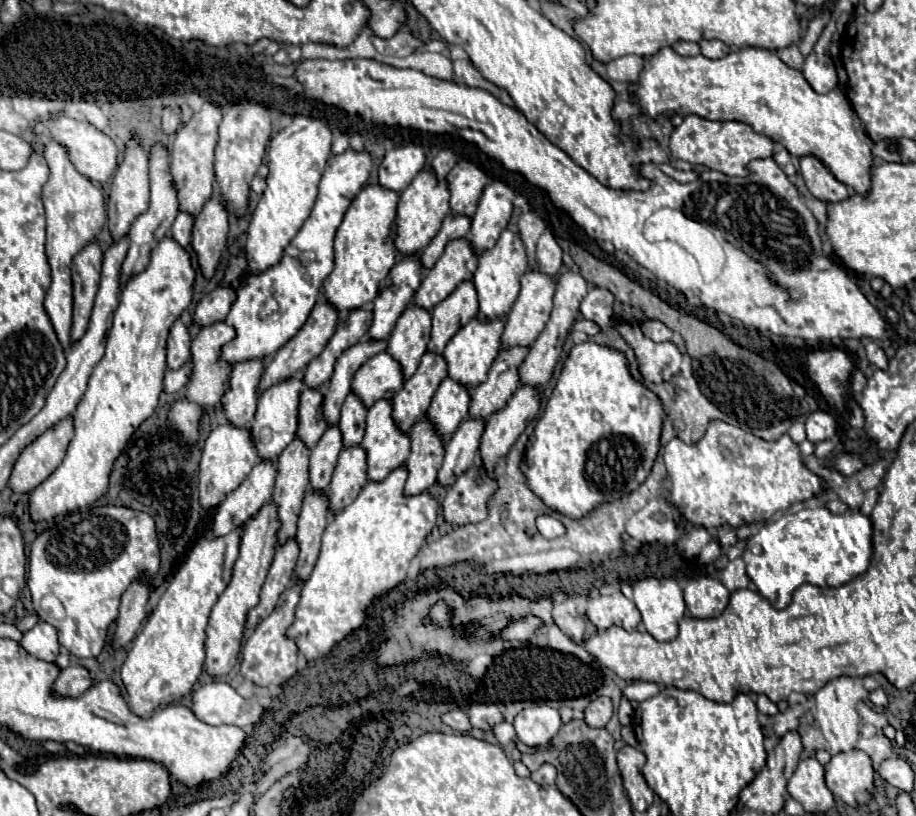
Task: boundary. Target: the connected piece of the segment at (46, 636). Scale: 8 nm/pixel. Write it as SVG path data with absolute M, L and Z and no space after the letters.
M39 621L33 629L29 629L23 635L21 647L35 659L49 661L53 663L59 655L59 641L57 641L57 631L53 625L47 621Z

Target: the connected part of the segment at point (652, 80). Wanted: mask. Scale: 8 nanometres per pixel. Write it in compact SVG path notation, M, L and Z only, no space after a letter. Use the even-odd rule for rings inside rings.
M671 47L659 49L655 55L645 59L643 71L637 77L637 89L633 91L641 113L647 119L673 117L673 115L699 115L711 121L741 121L749 123L755 133L765 135L781 143L791 155L815 155L821 159L829 171L845 185L853 187L857 193L869 189L869 165L873 165L873 141L865 133L857 113L853 113L847 95L841 87L819 95L815 93L801 71L785 65L777 53L759 47L741 47L739 51L727 53L721 59L707 59L705 55L681 57Z

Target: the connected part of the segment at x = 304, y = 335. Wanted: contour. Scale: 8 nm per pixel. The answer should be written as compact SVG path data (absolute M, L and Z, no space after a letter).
M321 301L319 305L315 305L313 311L311 311L311 315L309 315L309 319L307 319L307 323L299 329L299 333L297 333L295 337L291 337L291 339L275 353L275 357L267 363L267 367L265 367L265 371L263 371L263 377L261 377L261 381L259 381L259 393L263 393L265 389L269 389L269 387L275 385L275 383L281 383L281 381L285 381L285 379L297 375L299 369L307 367L309 361L313 361L315 357L319 357L321 351L325 349L327 341L331 339L333 331L335 331L335 323L337 323L337 311L335 311L327 301Z

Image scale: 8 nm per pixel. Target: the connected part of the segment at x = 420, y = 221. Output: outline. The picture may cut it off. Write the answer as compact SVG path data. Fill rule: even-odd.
M421 171L411 185L399 195L399 205L397 205L397 239L395 239L395 249L403 257L413 257L419 255L429 241L437 235L437 229L441 227L443 217L449 213L449 191L445 189L445 181L433 181L433 175L429 171Z

